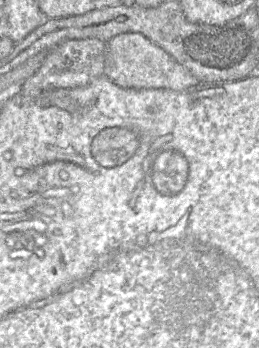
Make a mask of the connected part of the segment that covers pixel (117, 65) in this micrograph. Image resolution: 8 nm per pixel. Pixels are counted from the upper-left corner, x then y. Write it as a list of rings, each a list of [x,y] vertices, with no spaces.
[[[121,33],[106,42],[104,75],[126,89],[168,89],[184,91],[200,83],[164,49],[141,33]]]

